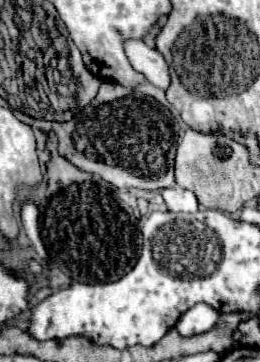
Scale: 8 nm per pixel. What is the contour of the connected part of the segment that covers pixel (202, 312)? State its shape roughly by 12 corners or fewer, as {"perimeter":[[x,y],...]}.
{"perimeter":[[197,303],[179,317],[181,337],[199,335],[215,325],[219,313]]}

